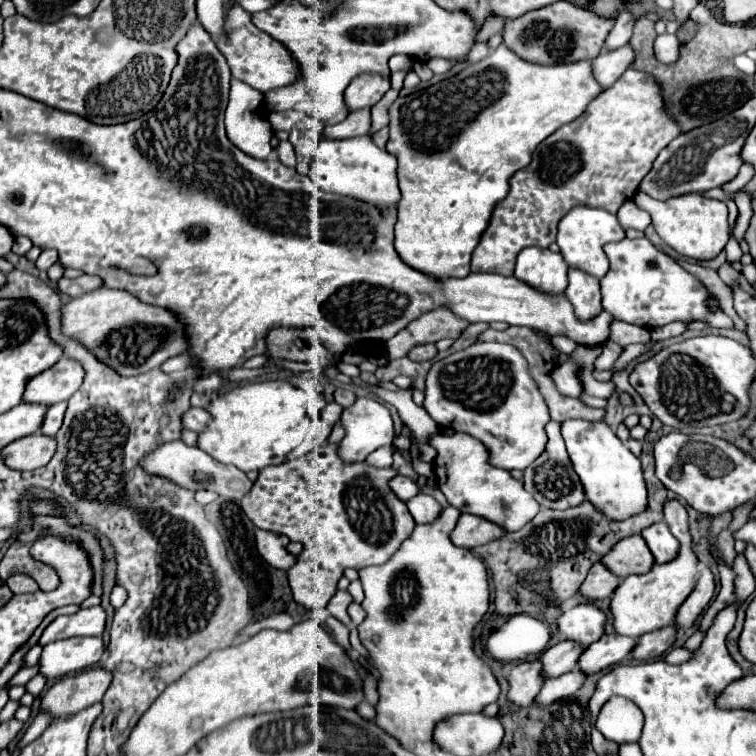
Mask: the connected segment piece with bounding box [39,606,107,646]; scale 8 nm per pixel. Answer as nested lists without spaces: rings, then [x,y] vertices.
[[[101,606],[81,608],[71,616],[59,616],[45,628],[39,644],[45,646],[49,642],[73,636],[101,636],[105,630],[105,616],[107,614]]]

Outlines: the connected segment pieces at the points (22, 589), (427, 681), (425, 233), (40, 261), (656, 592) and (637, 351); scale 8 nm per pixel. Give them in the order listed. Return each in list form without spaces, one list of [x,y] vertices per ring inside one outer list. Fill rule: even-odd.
[[[15,574],[11,576],[6,581],[6,584],[14,594],[29,594],[29,592],[37,592],[37,590],[39,590],[37,582],[35,582],[33,578],[25,576],[25,574]]]
[[[443,508],[435,522],[415,526],[413,534],[383,566],[359,570],[365,590],[361,606],[367,612],[365,620],[359,624],[359,640],[369,652],[371,666],[379,672],[375,724],[409,750],[413,750],[417,742],[431,740],[437,720],[451,714],[481,712],[483,706],[499,698],[499,684],[491,668],[473,654],[471,632],[489,608],[489,584],[483,562],[469,550],[455,546],[449,538],[459,514],[457,508]]]
[[[503,44],[491,52],[489,56],[485,56],[483,60],[469,64],[465,70],[461,70],[459,74],[455,74],[453,78],[447,78],[443,82],[437,82],[429,88],[417,90],[413,94],[407,96],[399,96],[391,106],[389,106],[389,142],[387,142],[387,150],[397,158],[399,168],[397,168],[397,176],[399,176],[399,188],[401,188],[401,200],[397,204],[397,222],[395,222],[395,250],[401,256],[401,260],[405,264],[409,264],[411,268],[425,272],[433,278],[463,278],[467,276],[465,272],[469,272],[469,260],[471,260],[471,252],[477,246],[477,240],[481,238],[481,232],[487,228],[489,224],[489,216],[493,206],[503,200],[503,196],[507,196],[509,192],[509,178],[525,168],[531,160],[533,150],[537,148],[539,142],[543,142],[553,130],[557,130],[561,124],[575,120],[577,116],[583,114],[585,106],[601,92],[601,86],[595,84],[593,76],[591,76],[591,62],[589,60],[579,60],[573,64],[555,64],[555,66],[539,66],[539,64],[529,64],[525,60],[521,60],[519,56],[515,56],[509,48],[505,48]]]
[[[43,250],[43,252],[41,252],[41,256],[37,258],[35,266],[37,266],[39,270],[49,270],[55,262],[57,262],[57,254],[55,254],[53,250]]]
[[[667,500],[665,506],[663,506],[663,514],[665,514],[665,522],[667,522],[669,530],[681,542],[679,556],[675,560],[671,560],[669,564],[663,564],[663,566],[655,564],[647,574],[627,576],[617,586],[617,590],[613,592],[609,610],[613,614],[613,628],[621,636],[639,638],[639,636],[643,636],[647,632],[661,630],[661,628],[673,624],[677,608],[683,604],[683,600],[689,596],[689,592],[695,586],[695,580],[697,580],[697,572],[695,572],[697,558],[695,558],[695,554],[691,550],[687,510],[685,510],[685,506],[679,500]]]
[[[653,343],[647,344],[632,344],[623,349],[622,357],[619,357],[619,363],[621,367],[626,368],[629,363],[642,354],[649,353],[651,351]]]

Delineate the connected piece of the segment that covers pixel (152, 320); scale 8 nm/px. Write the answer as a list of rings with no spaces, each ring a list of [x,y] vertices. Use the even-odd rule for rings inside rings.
[[[101,286],[61,306],[61,332],[83,344],[101,364],[119,376],[137,376],[163,364],[167,358],[183,354],[187,348],[183,326],[165,308],[141,304],[123,290]]]

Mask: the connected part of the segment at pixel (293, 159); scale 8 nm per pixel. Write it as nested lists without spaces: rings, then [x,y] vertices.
[[[289,140],[279,142],[279,146],[275,148],[275,152],[277,152],[277,158],[279,158],[285,166],[289,166],[289,168],[296,167],[297,157],[295,152],[293,152],[293,146],[291,146],[291,142],[289,142]]]

